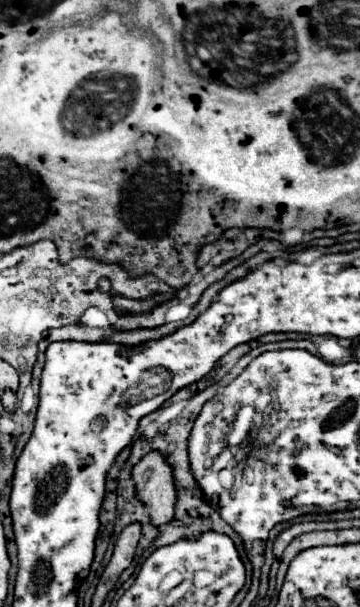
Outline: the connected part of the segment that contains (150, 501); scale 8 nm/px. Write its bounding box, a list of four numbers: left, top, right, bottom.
[131,451,175,527]

